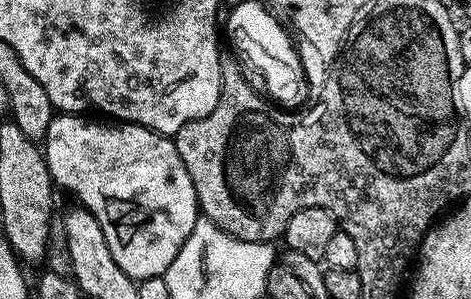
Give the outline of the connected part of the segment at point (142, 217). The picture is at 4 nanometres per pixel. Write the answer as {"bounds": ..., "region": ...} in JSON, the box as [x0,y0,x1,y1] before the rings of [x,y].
{"bounds":[43,112,199,279],"region":[[[58,112],[54,116],[52,126],[47,131],[43,142],[43,152],[49,173],[53,176],[54,182],[61,183],[61,181],[66,181],[69,184],[70,191],[77,196],[76,200],[87,211],[91,211],[91,215],[95,215],[99,227],[103,227],[103,235],[107,235],[107,247],[111,247],[111,255],[115,255],[115,263],[119,263],[119,267],[123,267],[123,271],[128,277],[140,279],[143,277],[162,276],[167,271],[169,264],[175,259],[175,255],[179,255],[179,247],[183,247],[187,235],[191,235],[191,227],[195,227],[199,216],[197,192],[191,183],[191,175],[187,175],[187,167],[183,167],[183,159],[179,159],[176,140],[172,136],[156,133],[142,125],[110,123],[105,119],[97,119],[101,121],[86,120],[89,120],[86,116],[76,113]]]}

